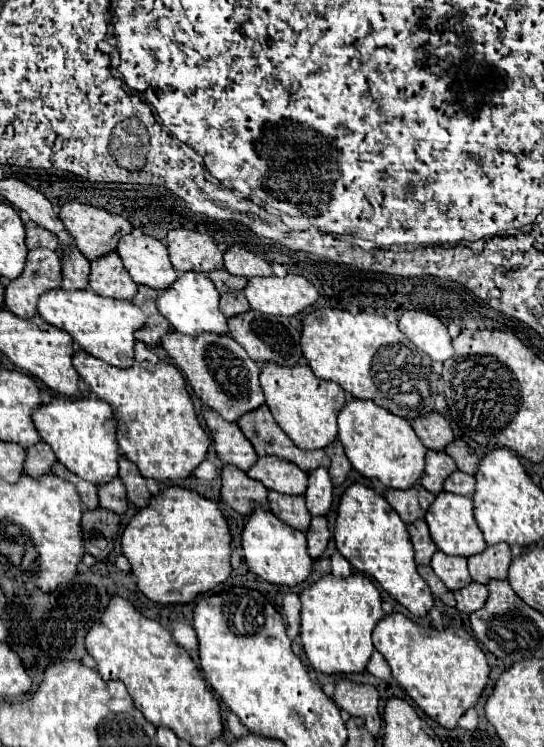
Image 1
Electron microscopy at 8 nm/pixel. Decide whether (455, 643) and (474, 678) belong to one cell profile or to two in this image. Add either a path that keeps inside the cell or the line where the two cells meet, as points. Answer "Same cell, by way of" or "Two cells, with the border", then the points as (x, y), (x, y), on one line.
Same cell, by way of (465, 659)

